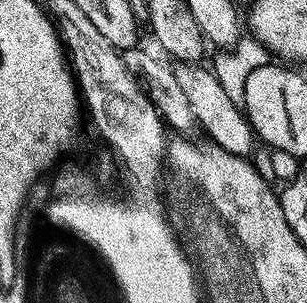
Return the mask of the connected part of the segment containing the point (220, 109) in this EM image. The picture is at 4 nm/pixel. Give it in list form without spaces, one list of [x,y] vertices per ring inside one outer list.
[[[178,62],[174,66],[175,79],[182,88],[187,103],[191,106],[191,113],[195,115],[197,125],[202,128],[210,137],[210,142],[220,149],[234,154],[236,157],[248,158],[255,149],[255,134],[249,125],[242,108],[231,101],[223,86],[219,83],[214,72],[201,63]]]

